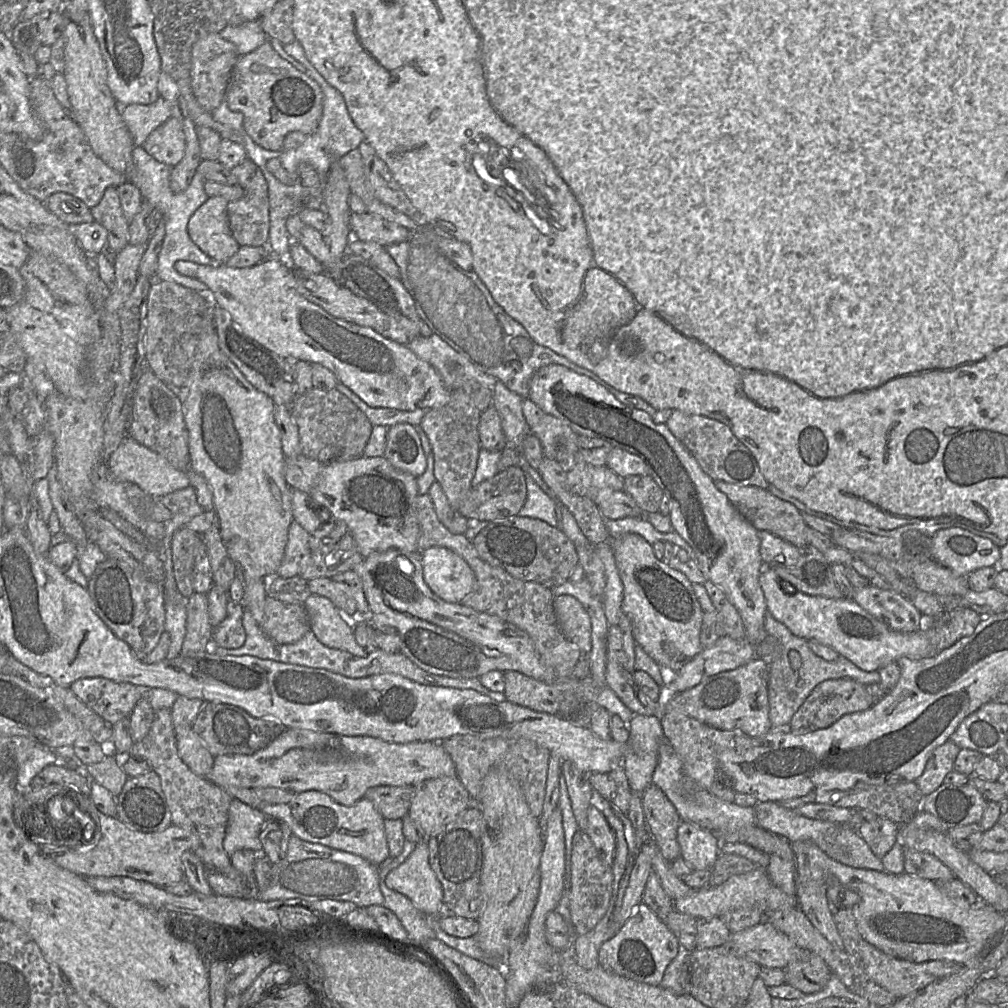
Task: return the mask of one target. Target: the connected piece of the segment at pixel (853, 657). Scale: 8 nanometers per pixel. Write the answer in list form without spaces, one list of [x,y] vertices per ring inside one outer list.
[[[764,565],[760,573],[759,584],[764,593],[767,612],[773,618],[783,623],[795,636],[831,647],[862,670],[878,671],[903,657],[921,660],[937,655],[934,654],[931,629],[925,625],[926,621],[921,629],[914,632],[894,631],[854,600],[805,594],[780,580],[774,567],[768,565]]]

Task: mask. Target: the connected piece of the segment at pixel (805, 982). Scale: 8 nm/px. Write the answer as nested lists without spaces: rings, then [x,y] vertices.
[[[802,948],[799,956],[783,971],[786,983],[804,994],[821,991],[832,976],[831,970],[819,955]]]

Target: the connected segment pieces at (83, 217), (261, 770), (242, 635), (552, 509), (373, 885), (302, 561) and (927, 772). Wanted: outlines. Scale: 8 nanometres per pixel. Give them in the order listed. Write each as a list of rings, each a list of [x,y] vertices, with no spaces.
[[[54,193],[43,204],[50,212],[68,225],[94,222],[90,208],[71,194]]]
[[[285,728],[272,742],[253,754],[215,756],[207,779],[219,787],[274,787],[295,794],[315,790],[329,795],[341,805],[352,806],[371,787],[415,787],[426,780],[447,776],[456,776],[455,764],[440,742],[392,743],[370,736]]]
[[[229,601],[227,604],[227,616],[213,629],[213,641],[226,649],[236,649],[243,646],[246,640],[246,633],[242,623],[242,616],[242,605]]]
[[[525,473],[525,477],[526,499],[517,515],[540,519],[555,527],[558,524],[555,500],[548,496],[528,473]]]
[[[291,835],[285,858],[271,867],[271,882],[263,890],[259,890],[255,899],[262,901],[278,899],[302,899],[317,901],[332,899],[338,901],[350,901],[357,907],[383,905],[384,895],[380,890],[379,868],[366,859],[348,852],[332,849],[322,844],[301,840]]]
[[[292,521],[284,556],[276,576],[290,578],[300,575],[309,562],[310,554],[307,532],[297,522]]]
[[[948,740],[933,751],[923,773],[915,781],[925,797],[943,785],[946,775],[953,770],[960,750],[956,744]]]

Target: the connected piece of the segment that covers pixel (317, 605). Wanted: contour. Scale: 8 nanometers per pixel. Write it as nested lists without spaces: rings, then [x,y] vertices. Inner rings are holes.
[[[307,594],[303,606],[310,630],[323,645],[344,650],[357,657],[368,654],[355,640],[349,619],[351,616],[345,616],[328,598]]]

